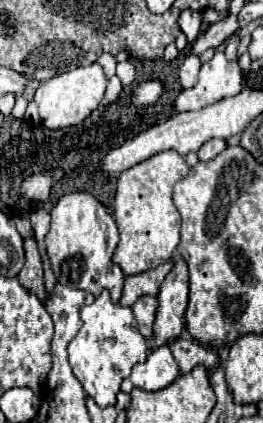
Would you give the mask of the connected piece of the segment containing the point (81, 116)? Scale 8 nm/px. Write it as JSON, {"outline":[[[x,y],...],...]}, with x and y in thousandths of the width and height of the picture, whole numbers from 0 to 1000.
{"outline":[[[350,149],[335,158],[297,158],[281,168],[213,177],[183,191],[160,191],[137,210],[129,239],[144,243],[144,262],[160,277],[160,296],[183,305],[243,305],[266,296],[312,291],[388,239],[403,215],[403,182],[380,149]]]}

